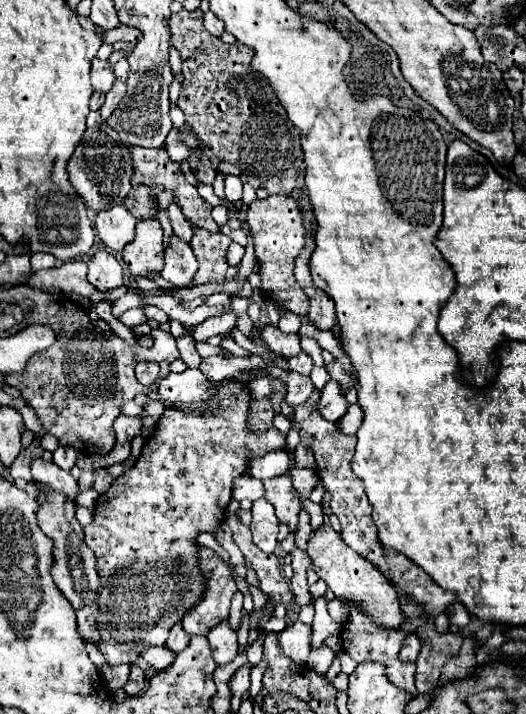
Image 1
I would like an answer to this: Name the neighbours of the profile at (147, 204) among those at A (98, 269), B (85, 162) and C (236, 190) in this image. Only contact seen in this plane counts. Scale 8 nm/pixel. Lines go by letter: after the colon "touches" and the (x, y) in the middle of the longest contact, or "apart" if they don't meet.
A: apart
B: touches (126, 196)
C: apart

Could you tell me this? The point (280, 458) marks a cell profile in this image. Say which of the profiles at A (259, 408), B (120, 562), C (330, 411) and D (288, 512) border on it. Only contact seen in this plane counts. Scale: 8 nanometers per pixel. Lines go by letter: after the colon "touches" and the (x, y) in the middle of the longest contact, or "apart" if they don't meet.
A: apart
B: touches (262, 455)
C: apart
D: touches (275, 477)

